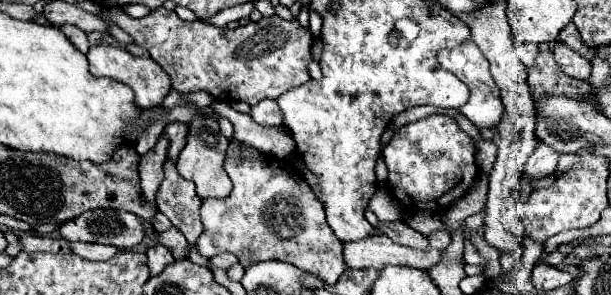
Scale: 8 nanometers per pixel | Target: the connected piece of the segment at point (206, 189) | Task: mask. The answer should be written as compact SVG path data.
M202 115L202 117L196 117L188 123L188 141L186 141L186 147L182 149L182 153L176 161L176 169L184 179L188 179L196 185L196 193L200 199L228 197L230 195L232 181L224 171L224 157L226 157L228 145L230 143L220 133L220 125L218 125L216 117Z

